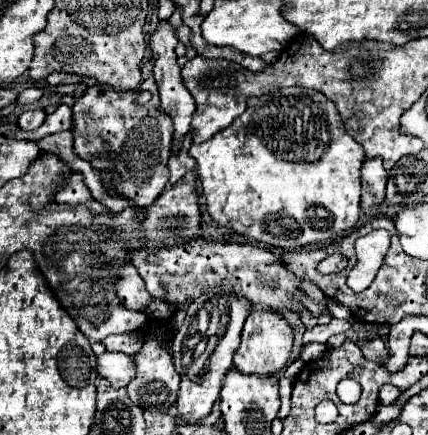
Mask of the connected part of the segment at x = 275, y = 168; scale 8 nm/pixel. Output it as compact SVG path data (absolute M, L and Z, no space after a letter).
M280 88L278 92L272 94L264 94L258 98L250 98L248 100L248 108L242 116L238 116L228 128L220 130L218 134L214 134L210 140L202 142L202 144L192 144L190 146L190 154L196 158L196 172L202 180L202 190L204 190L204 198L206 198L206 206L210 216L224 228L234 230L246 238L250 238L252 242L258 242L266 248L282 248L282 250L296 250L296 248L304 248L308 244L332 244L334 240L338 240L340 236L352 232L358 224L360 218L360 170L364 164L364 150L362 146L346 132L344 122L336 110L336 106L318 90L310 90L310 88Z

